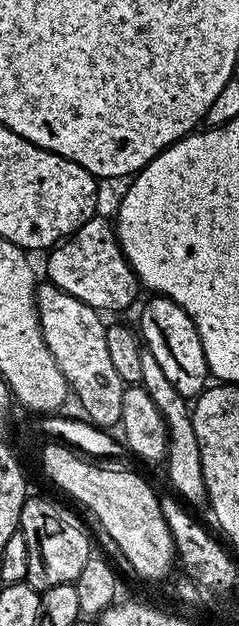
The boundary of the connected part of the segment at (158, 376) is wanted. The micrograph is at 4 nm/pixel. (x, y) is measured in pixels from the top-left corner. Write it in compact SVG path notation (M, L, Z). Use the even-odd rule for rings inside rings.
M141 347L142 380L141 385L152 397L155 406L167 423L168 444L164 466L175 493L180 495L189 505L201 504L207 499L205 479L202 478L201 450L194 435L191 411L187 399L178 394L178 390L167 381L166 374L154 359L154 354L146 347ZM192 503L192 504L191 504Z

